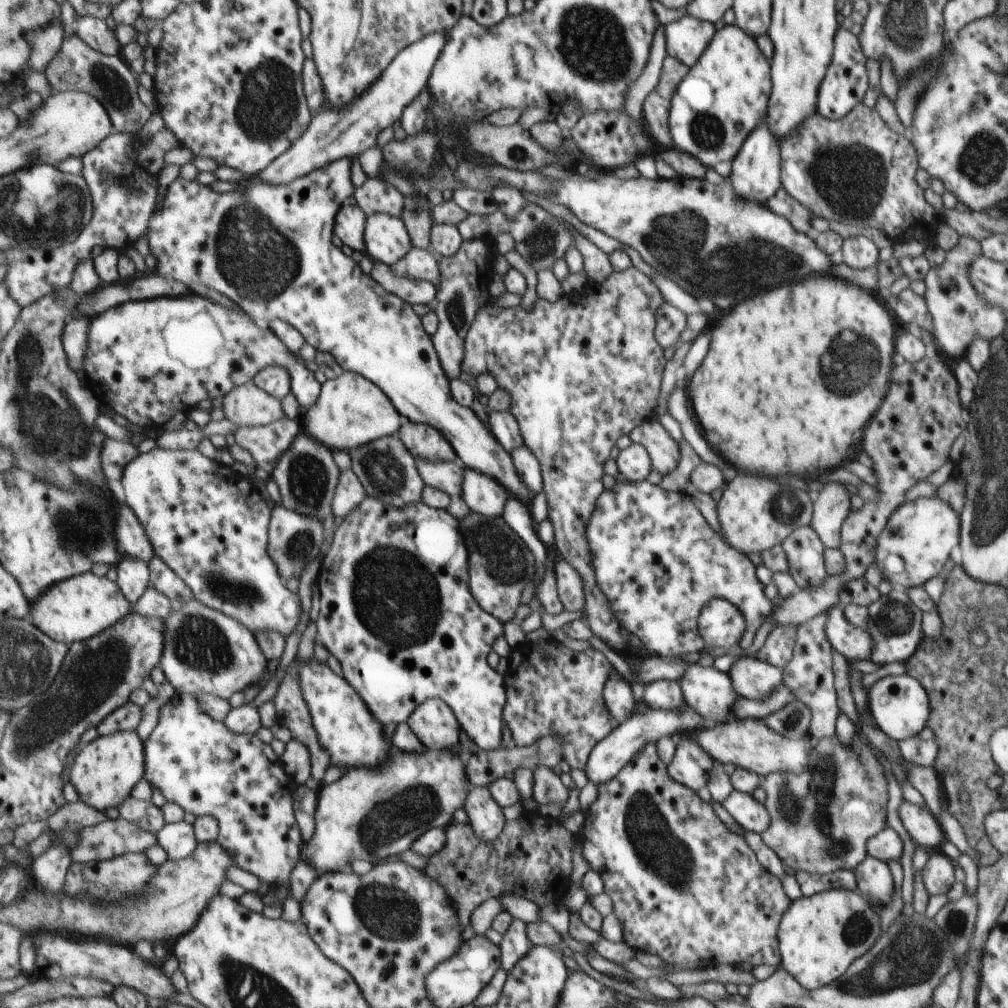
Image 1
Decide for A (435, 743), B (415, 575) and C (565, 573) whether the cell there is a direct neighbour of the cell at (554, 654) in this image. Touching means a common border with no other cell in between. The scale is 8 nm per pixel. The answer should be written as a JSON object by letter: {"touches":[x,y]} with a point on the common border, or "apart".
{"A":"apart","B":{"touches":[506,697]},"C":"apart"}

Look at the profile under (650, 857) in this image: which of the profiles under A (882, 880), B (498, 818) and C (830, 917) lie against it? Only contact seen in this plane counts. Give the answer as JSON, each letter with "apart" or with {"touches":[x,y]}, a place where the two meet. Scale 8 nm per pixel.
{"A":"apart","B":"apart","C":{"touches":[777,935]}}

